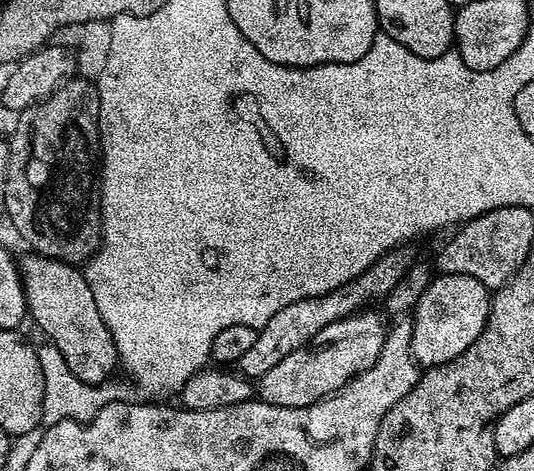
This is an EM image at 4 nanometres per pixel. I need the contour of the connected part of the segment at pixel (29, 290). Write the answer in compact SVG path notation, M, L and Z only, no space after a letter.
M34 252L20 257L17 265L30 321L35 321L47 337L44 339L61 352L69 372L73 372L77 380L91 385L104 383L113 368L116 369L118 354L109 328L105 320L101 320L97 300L93 300L93 292L89 292L86 273L78 265Z

